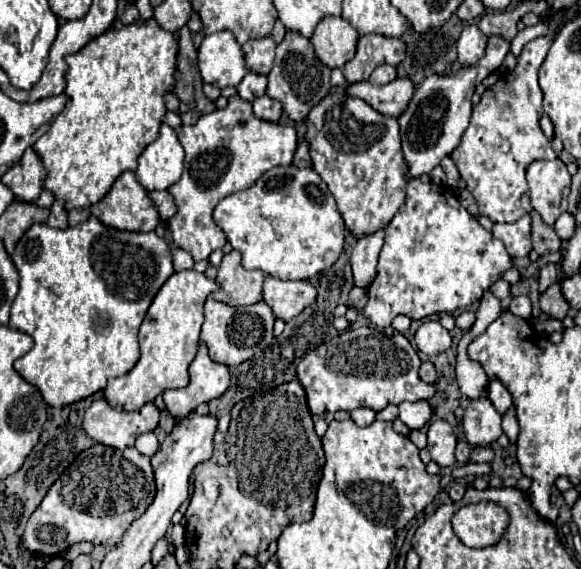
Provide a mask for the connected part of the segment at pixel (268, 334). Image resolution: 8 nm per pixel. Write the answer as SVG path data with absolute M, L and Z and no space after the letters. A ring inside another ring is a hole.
M208 298L208 302L204 304L204 316L206 316L206 320L202 324L200 340L208 346L210 358L214 362L220 362L226 366L238 366L238 364L250 360L254 354L262 352L274 340L274 320L276 318L264 300L258 304L252 304L252 306L232 308L224 302L216 302L216 300Z

